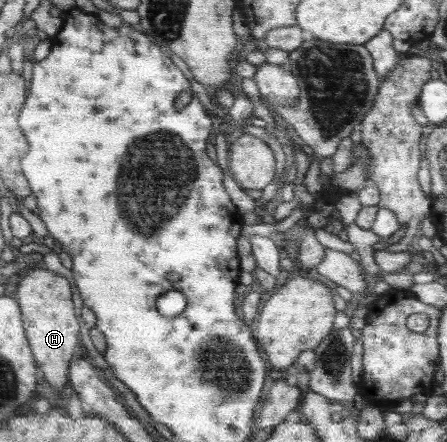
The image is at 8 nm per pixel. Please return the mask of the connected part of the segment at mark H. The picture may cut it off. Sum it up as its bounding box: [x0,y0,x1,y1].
[17,269,79,389]

